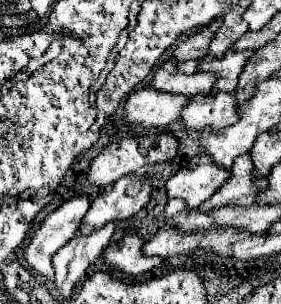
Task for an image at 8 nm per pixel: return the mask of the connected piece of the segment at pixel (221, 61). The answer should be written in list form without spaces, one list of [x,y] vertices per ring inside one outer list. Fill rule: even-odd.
[[[243,50],[243,52],[227,52],[225,56],[205,56],[199,60],[199,70],[203,72],[215,72],[219,74],[217,86],[213,90],[221,92],[233,92],[239,80],[239,74],[243,72],[247,60],[253,56],[253,50]]]

